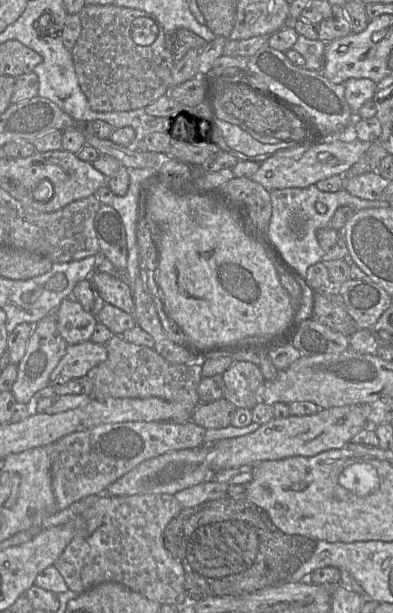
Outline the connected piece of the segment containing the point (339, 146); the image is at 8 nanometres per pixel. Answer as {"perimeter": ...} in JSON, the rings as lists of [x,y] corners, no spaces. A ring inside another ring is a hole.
{"perimeter":[[[342,132],[326,137],[321,143],[293,156],[274,154],[261,163],[251,178],[269,192],[286,188],[306,188],[334,175],[344,176],[345,172],[365,154],[369,144],[371,143],[364,143],[353,136],[344,136]]]}

